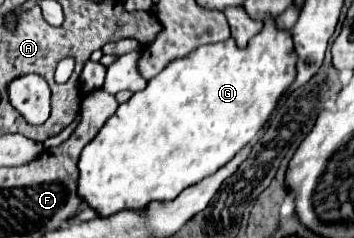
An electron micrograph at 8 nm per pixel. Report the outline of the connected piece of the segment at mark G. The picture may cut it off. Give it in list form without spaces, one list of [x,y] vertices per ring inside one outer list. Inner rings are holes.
[[[268,16],[264,20],[264,28],[248,42],[246,48],[238,48],[236,40],[234,38],[228,38],[224,42],[216,42],[216,44],[204,44],[204,46],[198,46],[196,50],[192,50],[188,56],[184,58],[176,58],[172,62],[168,62],[168,66],[158,74],[154,76],[152,80],[148,80],[146,88],[140,90],[140,92],[134,92],[134,96],[120,104],[116,114],[112,118],[108,118],[108,122],[102,126],[102,130],[96,134],[96,138],[82,150],[80,154],[80,180],[78,180],[78,190],[80,190],[80,196],[84,198],[84,202],[92,208],[96,208],[100,212],[100,216],[110,216],[110,214],[116,214],[120,210],[126,210],[126,208],[144,208],[148,202],[152,200],[172,200],[176,198],[184,188],[204,180],[206,176],[214,174],[216,170],[220,170],[224,164],[228,164],[246,144],[250,144],[260,130],[264,130],[264,126],[268,124],[268,118],[272,116],[272,112],[276,110],[278,102],[282,100],[282,96],[286,94],[286,90],[292,86],[292,82],[296,80],[296,50],[292,48],[294,42],[292,42],[292,34],[290,30],[286,28],[278,28],[276,24],[276,18],[274,16]]]

